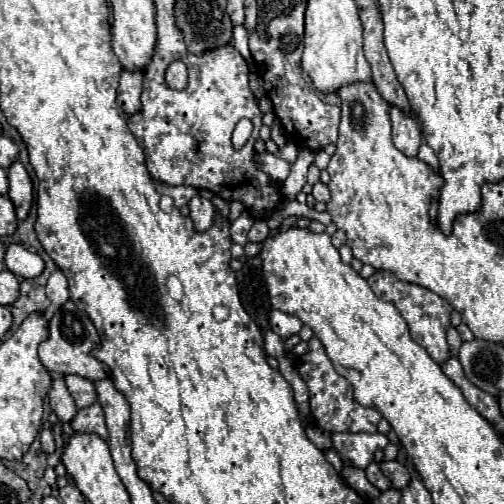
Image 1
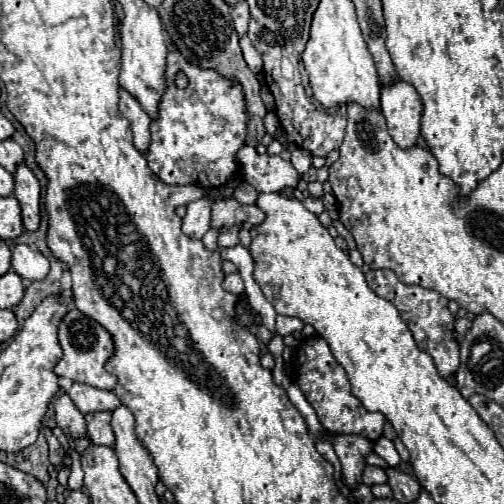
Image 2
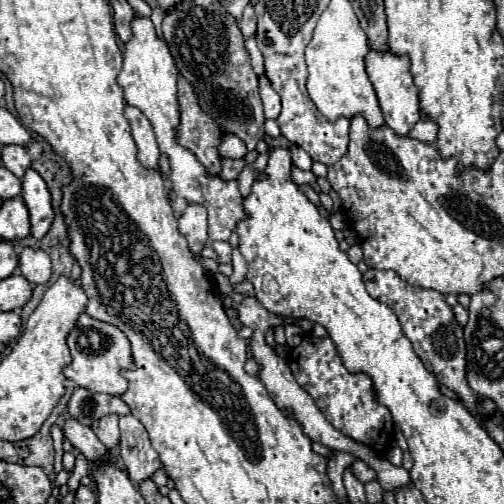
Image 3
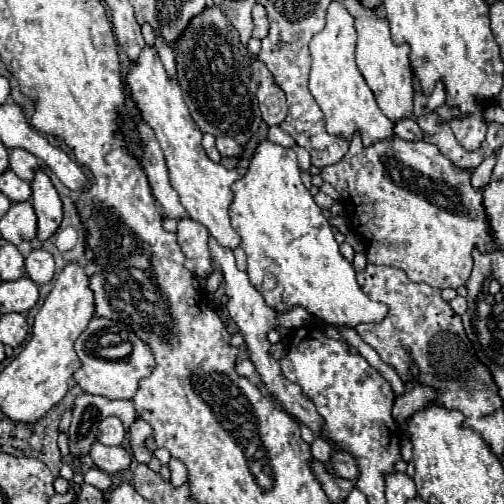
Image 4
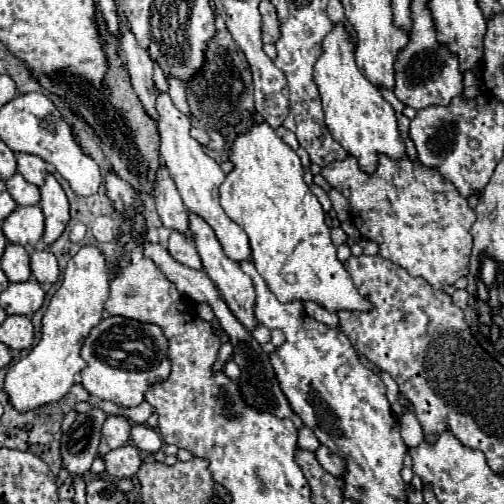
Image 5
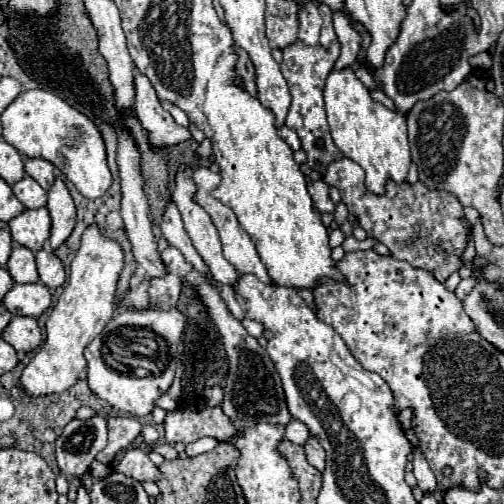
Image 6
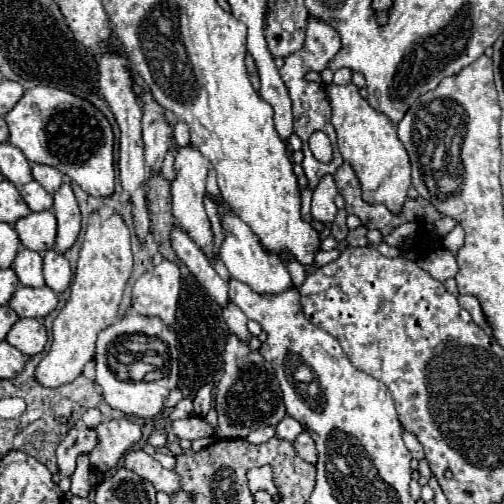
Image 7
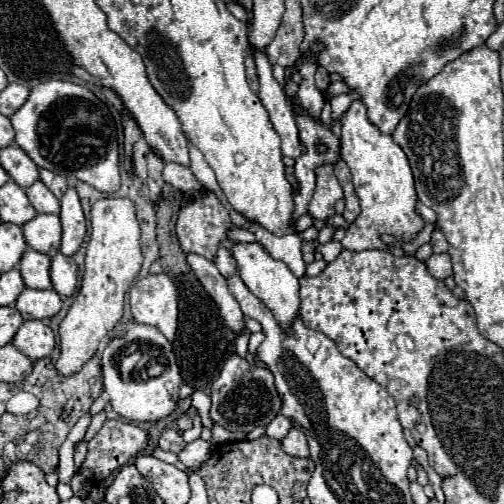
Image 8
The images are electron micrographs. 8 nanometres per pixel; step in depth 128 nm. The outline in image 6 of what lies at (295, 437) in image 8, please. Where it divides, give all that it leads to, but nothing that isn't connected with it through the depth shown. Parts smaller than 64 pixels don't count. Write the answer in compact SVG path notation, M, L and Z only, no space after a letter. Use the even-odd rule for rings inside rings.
M308 438L308 444L304 446L304 450L306 450L308 462L322 472L326 468L326 454L324 454L324 448L320 446L320 442L314 438Z

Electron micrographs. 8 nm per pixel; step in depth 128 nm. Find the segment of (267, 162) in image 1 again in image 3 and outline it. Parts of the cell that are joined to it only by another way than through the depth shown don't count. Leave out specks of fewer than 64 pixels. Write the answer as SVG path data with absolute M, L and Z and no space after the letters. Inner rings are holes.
M226 134L224 140L222 140L222 144L220 144L220 154L222 154L224 158L242 158L244 154L248 154L248 148L246 148L246 144L244 144L240 138L236 138L234 134ZM292 166L290 176L292 176L292 182L296 182L296 184L314 184L316 182L316 176L312 172L304 172L296 166Z

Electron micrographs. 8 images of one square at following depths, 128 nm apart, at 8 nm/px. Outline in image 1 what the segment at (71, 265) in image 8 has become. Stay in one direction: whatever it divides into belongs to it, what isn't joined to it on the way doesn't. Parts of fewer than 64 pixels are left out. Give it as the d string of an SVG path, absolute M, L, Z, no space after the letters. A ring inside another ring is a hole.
M10 244L6 248L4 260L6 268L20 278L36 278L44 270L44 260L38 254L24 248L22 244Z

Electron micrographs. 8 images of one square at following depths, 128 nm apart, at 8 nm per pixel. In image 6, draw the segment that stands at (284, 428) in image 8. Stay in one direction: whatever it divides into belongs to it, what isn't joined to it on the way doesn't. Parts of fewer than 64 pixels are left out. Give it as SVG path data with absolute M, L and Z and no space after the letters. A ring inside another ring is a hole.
M292 420L292 424L286 426L286 440L290 440L292 444L304 446L308 438L310 438L310 430L308 430L308 426L304 422Z

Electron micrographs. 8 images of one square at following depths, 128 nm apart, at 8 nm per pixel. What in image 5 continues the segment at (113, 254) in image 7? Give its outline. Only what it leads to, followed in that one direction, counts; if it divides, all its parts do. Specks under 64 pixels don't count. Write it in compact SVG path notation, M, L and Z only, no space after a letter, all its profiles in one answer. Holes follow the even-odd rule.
M82 246L82 250L68 260L60 288L54 292L44 318L40 342L30 350L30 354L6 372L4 392L10 404L18 412L28 412L38 406L58 402L72 386L86 362L80 358L80 348L88 332L102 320L104 302L108 300L108 272L104 256L98 248Z

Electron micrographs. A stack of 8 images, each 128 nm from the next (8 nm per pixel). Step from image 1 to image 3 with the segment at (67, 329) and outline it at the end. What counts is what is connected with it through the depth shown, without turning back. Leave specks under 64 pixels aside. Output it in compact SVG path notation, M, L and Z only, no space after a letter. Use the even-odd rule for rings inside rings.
M86 314L78 318L78 324L68 334L68 348L72 354L72 364L64 368L64 376L74 380L78 386L88 388L92 392L104 392L122 396L128 388L128 382L120 376L122 368L132 368L132 354L128 338L112 324L94 320Z

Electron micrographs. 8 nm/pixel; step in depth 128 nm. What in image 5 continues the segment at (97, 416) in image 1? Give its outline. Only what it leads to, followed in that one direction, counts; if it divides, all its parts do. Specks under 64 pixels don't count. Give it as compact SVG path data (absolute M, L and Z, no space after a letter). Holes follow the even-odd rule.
M108 416L102 426L98 454L104 456L104 452L110 452L112 448L128 444L128 438L130 438L130 420L124 416Z

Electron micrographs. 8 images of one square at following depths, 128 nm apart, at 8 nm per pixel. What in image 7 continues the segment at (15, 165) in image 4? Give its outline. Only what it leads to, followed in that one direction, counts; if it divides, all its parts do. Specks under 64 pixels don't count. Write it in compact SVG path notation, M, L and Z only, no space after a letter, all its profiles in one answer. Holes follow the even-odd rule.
M32 164L32 176L50 194L54 194L62 184L62 172L52 166L46 166L46 164Z

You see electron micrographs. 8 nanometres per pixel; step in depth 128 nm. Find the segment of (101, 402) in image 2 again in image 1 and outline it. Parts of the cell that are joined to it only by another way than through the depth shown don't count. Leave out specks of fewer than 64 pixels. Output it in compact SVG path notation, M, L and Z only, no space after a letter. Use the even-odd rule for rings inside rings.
M70 374L70 376L66 376L66 386L68 386L70 396L76 402L76 408L86 408L88 404L96 402L96 390L90 380Z

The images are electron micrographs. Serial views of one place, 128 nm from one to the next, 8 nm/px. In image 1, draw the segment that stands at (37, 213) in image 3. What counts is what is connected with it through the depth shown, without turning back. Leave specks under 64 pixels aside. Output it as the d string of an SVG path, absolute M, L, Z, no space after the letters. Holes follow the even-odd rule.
M18 160L8 168L8 198L16 208L18 220L24 220L32 206L32 180Z

